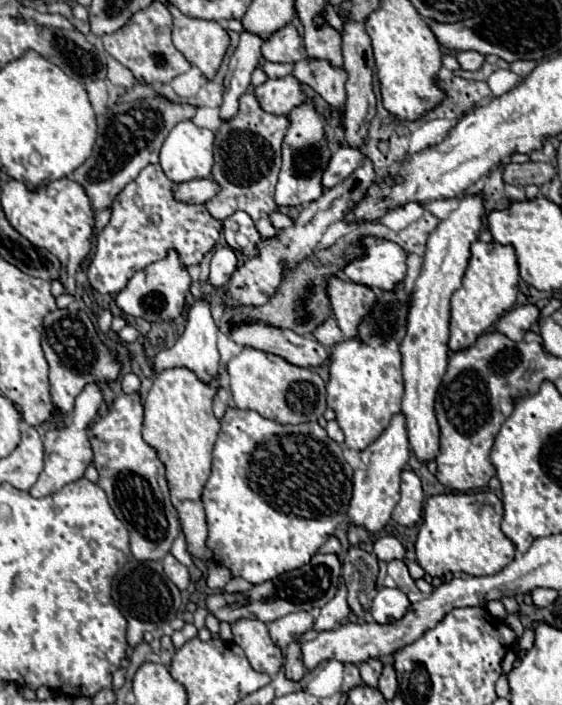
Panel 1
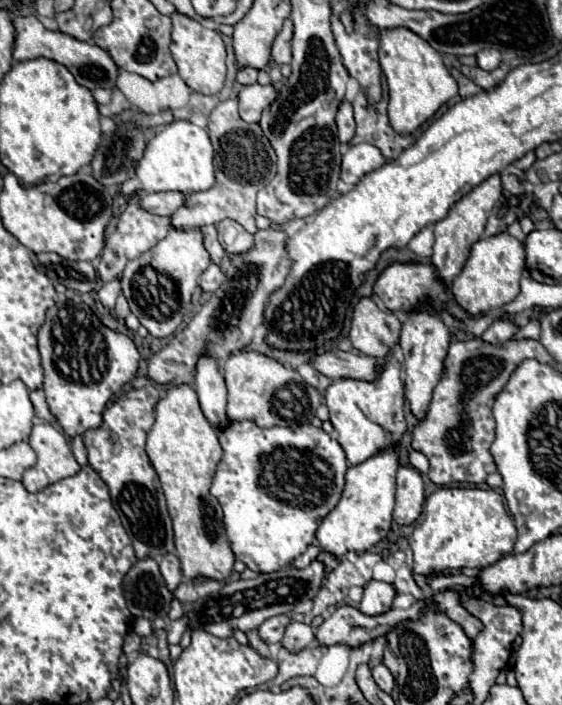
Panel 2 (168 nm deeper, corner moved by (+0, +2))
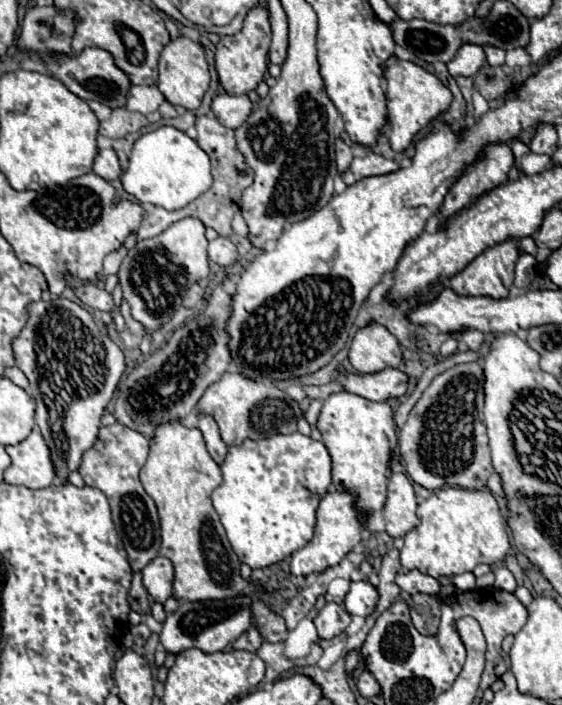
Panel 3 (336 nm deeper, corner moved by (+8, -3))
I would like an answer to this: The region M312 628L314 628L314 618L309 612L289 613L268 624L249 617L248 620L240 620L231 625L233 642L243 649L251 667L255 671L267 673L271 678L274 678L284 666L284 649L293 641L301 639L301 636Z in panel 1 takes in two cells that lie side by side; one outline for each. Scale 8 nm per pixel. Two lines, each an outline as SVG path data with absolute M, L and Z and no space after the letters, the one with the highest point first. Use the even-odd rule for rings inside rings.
M309 612L289 613L268 623L268 636L284 651L288 645L301 639L301 636L312 628L314 628L314 618Z
M249 617L248 620L237 621L231 625L231 629L234 636L233 642L243 649L251 667L274 678L274 675L284 666L284 652L268 636L268 624Z

